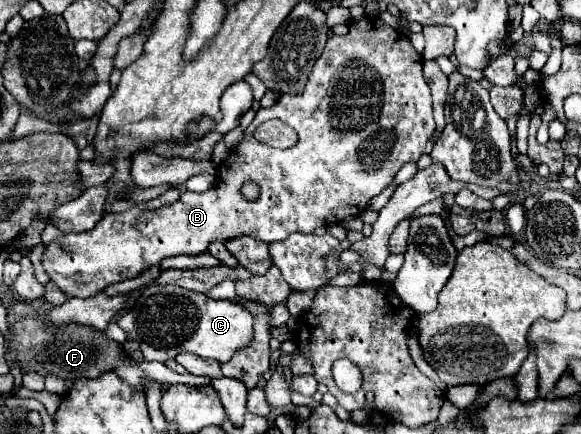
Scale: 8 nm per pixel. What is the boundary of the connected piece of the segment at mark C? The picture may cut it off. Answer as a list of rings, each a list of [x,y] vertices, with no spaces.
[[[150,284],[144,288],[136,304],[120,314],[116,324],[128,334],[128,340],[144,344],[142,356],[146,362],[176,360],[176,356],[184,352],[228,362],[236,350],[252,340],[252,320],[252,314],[240,304],[212,300],[180,286]]]

